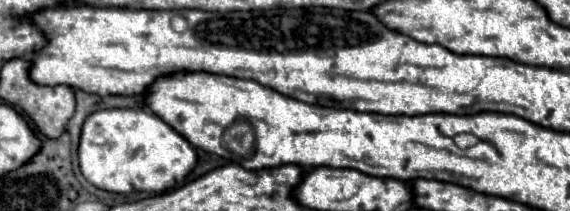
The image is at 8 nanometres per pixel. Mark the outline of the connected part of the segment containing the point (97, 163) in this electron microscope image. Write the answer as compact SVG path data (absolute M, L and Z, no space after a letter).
M108 108L92 112L84 120L78 164L84 178L100 190L130 194L136 182L138 192L164 192L188 176L196 164L196 150L156 114L130 108Z

